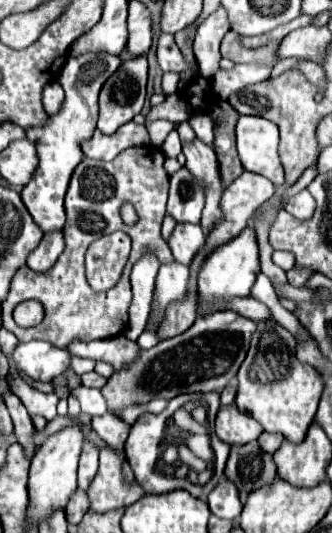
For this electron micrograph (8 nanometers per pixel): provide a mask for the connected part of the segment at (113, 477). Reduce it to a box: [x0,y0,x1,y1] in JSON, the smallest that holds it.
[87,446,145,514]

